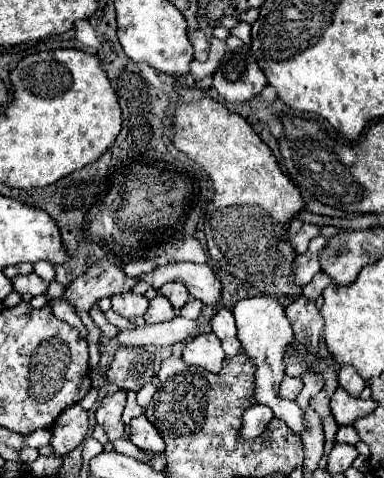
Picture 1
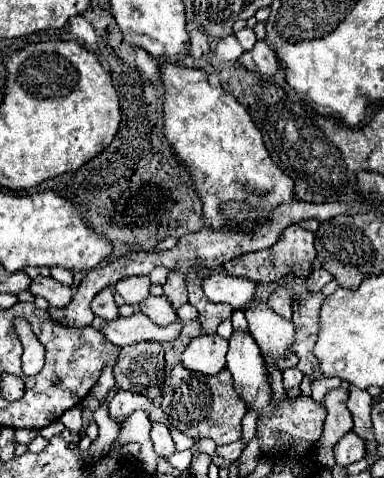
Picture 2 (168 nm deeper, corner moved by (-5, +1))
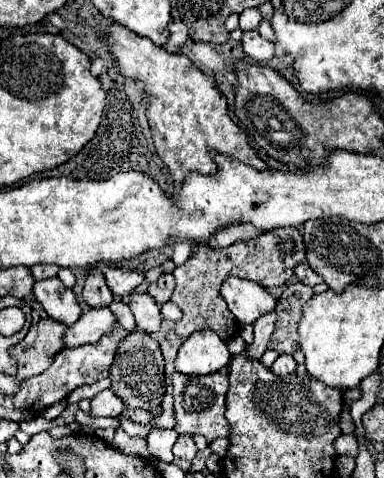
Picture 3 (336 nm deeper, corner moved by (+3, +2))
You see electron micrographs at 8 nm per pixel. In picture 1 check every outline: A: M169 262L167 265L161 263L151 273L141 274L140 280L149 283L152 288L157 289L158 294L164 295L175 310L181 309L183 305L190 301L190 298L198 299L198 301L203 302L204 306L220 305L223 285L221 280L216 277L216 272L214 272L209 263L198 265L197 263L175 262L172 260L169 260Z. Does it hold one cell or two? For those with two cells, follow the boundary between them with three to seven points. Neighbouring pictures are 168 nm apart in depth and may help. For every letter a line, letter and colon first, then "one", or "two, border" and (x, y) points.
A: two, border (158, 290), (168, 280), (179, 280), (186, 288), (190, 297)

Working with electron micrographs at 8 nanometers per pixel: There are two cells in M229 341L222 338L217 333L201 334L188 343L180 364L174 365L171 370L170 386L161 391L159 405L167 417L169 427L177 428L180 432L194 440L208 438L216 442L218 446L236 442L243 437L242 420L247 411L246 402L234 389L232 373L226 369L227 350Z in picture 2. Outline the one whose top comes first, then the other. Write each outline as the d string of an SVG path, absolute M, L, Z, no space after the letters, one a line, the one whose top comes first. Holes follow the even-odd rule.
M217 333L201 334L182 352L181 364L191 372L216 375L227 364L229 341Z
M180 364L174 365L171 370L170 386L161 391L159 405L163 409L167 417L169 427L177 428L180 432L194 440L202 440L208 438L216 442L218 446L236 442L236 440L243 437L242 420L247 411L246 402L234 389L232 373L225 368L216 375L206 375L197 372L191 372Z

